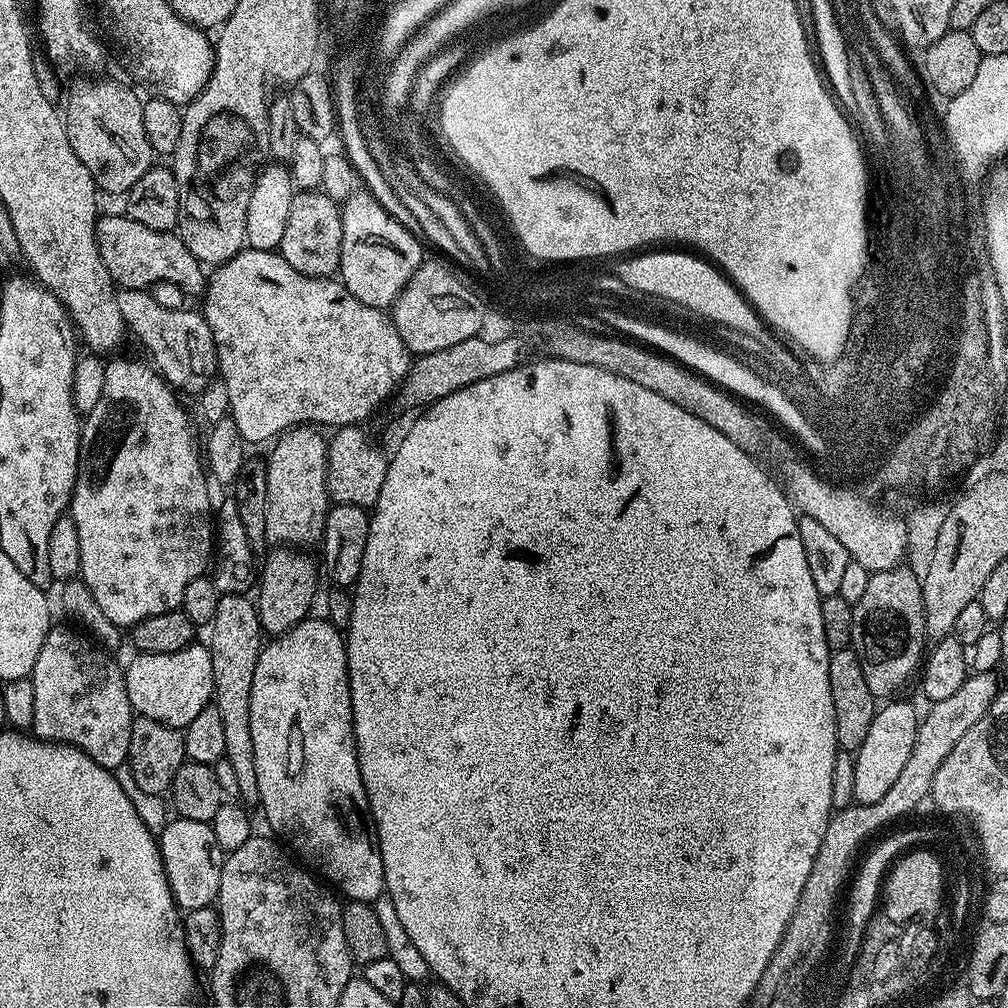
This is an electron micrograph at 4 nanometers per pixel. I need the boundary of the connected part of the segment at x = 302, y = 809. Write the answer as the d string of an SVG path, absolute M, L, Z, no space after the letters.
M306 618L294 625L288 632L283 632L280 636L269 639L260 649L258 666L254 666L254 686L250 686L250 738L254 738L254 774L258 774L259 807L264 808L264 816L268 819L269 826L277 832L275 835L309 869L319 873L329 885L337 884L345 892L345 897L348 900L375 902L386 892L384 867L382 866L380 846L376 842L376 829L372 822L372 814L368 811L368 795L362 786L362 774L356 761L356 736L352 732L352 699L350 698L350 686L348 685L346 640L341 629L335 628L326 618L312 619Z

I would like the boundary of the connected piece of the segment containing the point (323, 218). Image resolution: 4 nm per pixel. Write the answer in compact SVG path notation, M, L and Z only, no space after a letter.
M300 190L290 202L290 218L286 218L286 231L282 234L279 253L290 266L307 276L325 278L339 271L342 246L341 205L334 203L325 192Z

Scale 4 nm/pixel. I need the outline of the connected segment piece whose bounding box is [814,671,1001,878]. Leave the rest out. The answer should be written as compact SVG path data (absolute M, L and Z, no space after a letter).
M995 671L972 672L951 698L932 704L925 716L923 713L922 719L916 726L912 753L910 758L906 758L906 766L902 766L902 774L898 774L894 786L890 786L890 790L886 790L886 794L882 794L882 798L878 798L878 802L851 806L852 808L844 808L841 812L839 809L828 821L826 834L822 838L822 846L818 846L818 874L814 874L814 878L822 878L822 876L826 878L826 874L830 874L830 870L840 870L836 866L850 866L851 856L855 854L856 847L871 832L876 832L883 824L888 824L891 820L896 820L899 816L914 811L923 800L929 799L934 774L938 774L938 766L942 766L942 762L946 762L950 750L954 750L954 746L958 746L958 742L962 742L966 730L970 730L970 726L977 724L990 710L997 692L1000 691L1001 681L996 680L996 675Z

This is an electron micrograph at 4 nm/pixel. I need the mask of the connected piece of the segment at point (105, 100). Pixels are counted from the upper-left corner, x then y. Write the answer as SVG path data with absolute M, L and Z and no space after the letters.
M80 80L72 88L68 96L68 109L63 109L66 138L70 138L70 146L74 146L74 154L78 154L78 162L90 170L97 189L104 192L120 192L126 194L154 166L154 153L146 138L146 126L142 122L144 100L132 88L119 84L116 80L100 80L97 84L87 84Z

